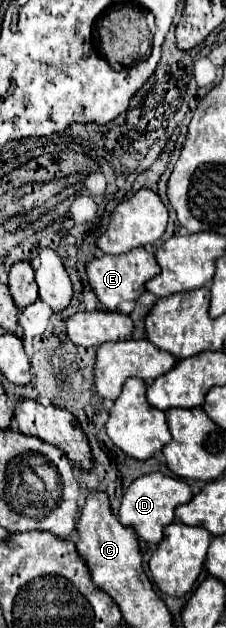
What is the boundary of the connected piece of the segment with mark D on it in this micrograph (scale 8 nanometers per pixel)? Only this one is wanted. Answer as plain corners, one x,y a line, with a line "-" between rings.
148,473
148,475
138,477
126,489
126,493
122,497
118,519
122,525
134,527
142,541
160,543
160,539
164,537
164,527
174,521
174,507
180,503
186,503
190,499
192,499
192,491
184,481
162,475
162,473

